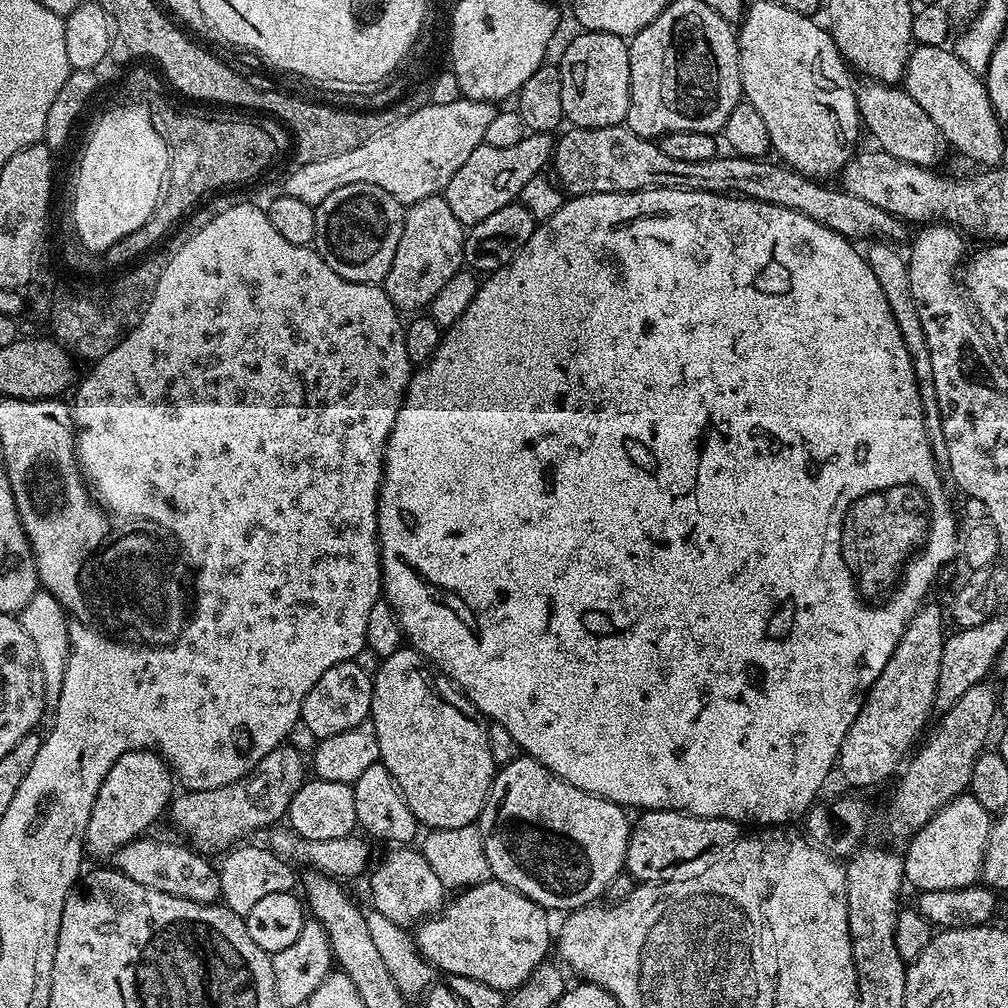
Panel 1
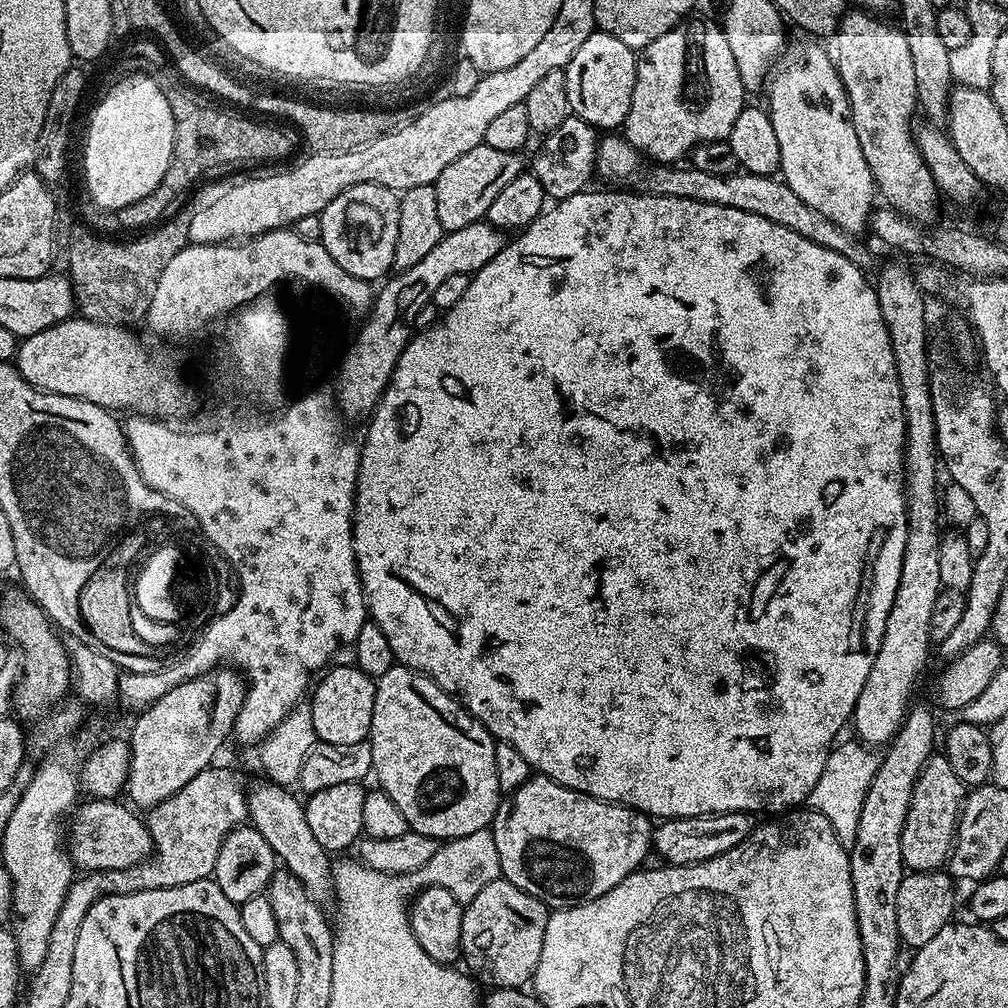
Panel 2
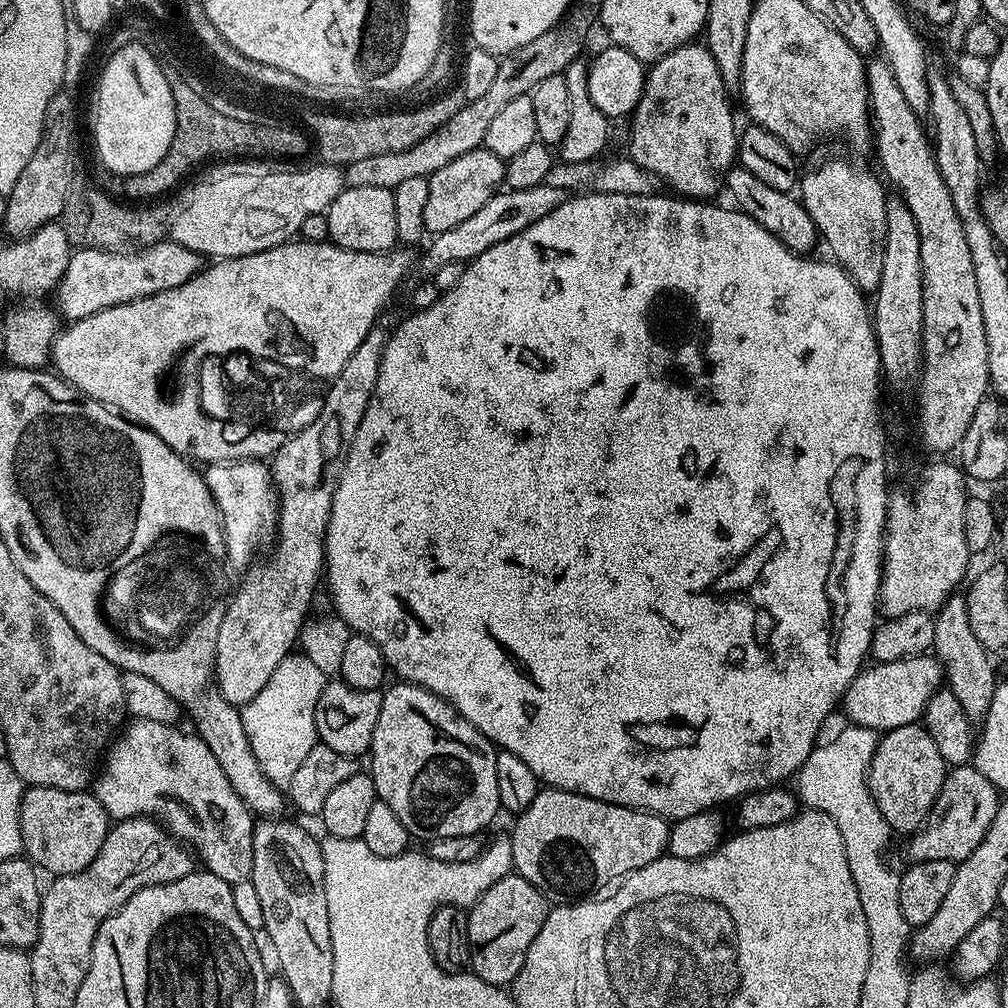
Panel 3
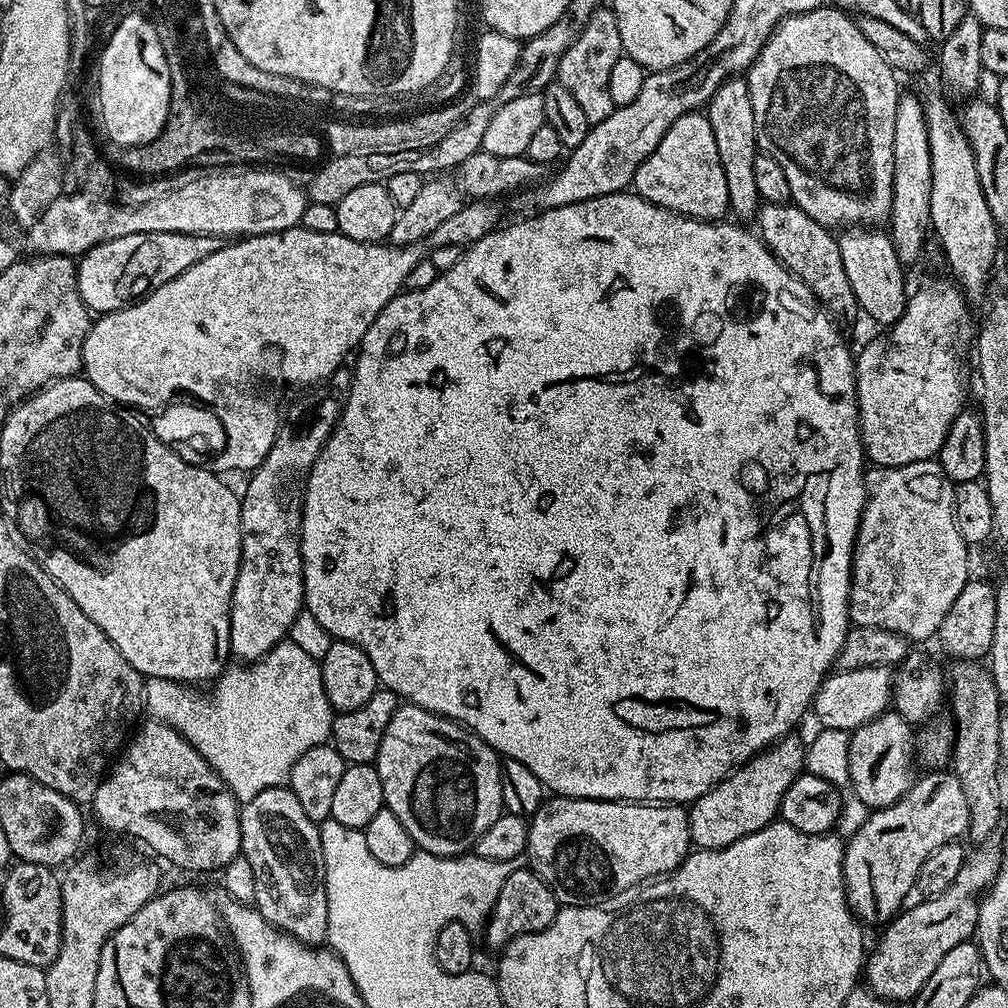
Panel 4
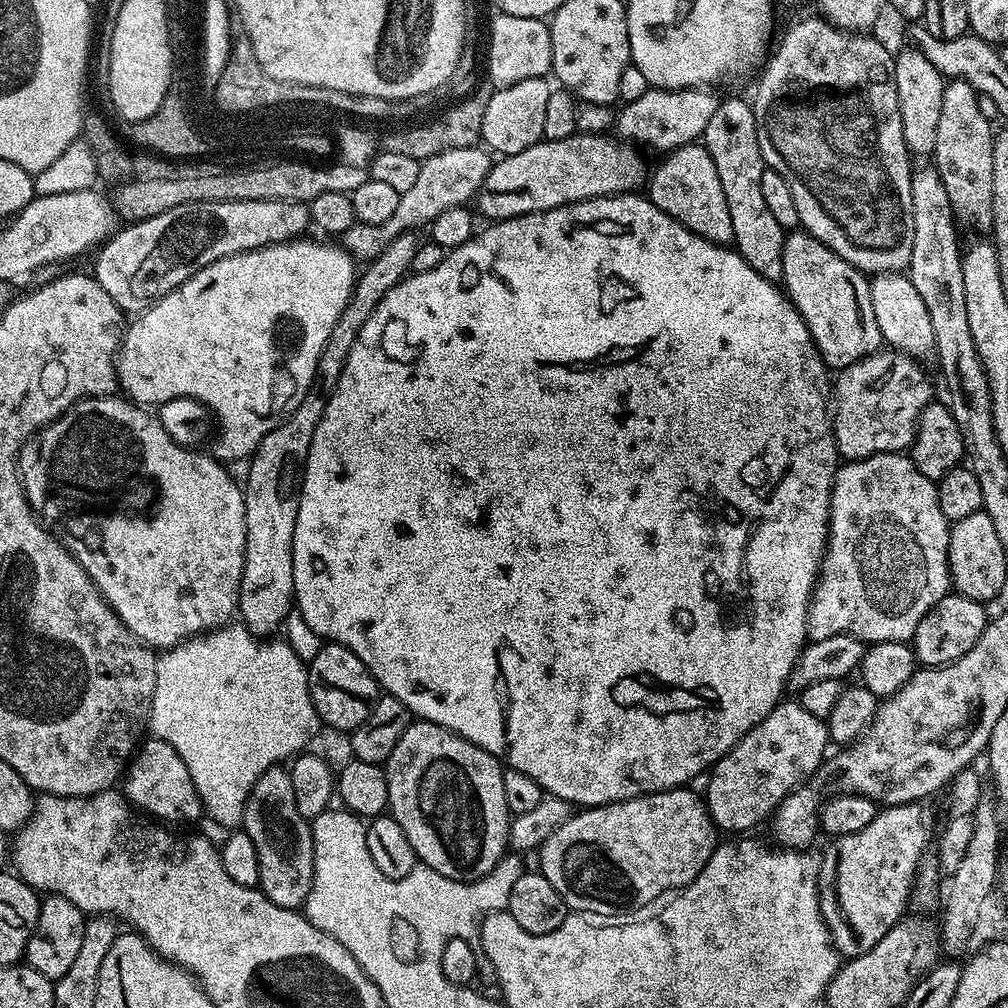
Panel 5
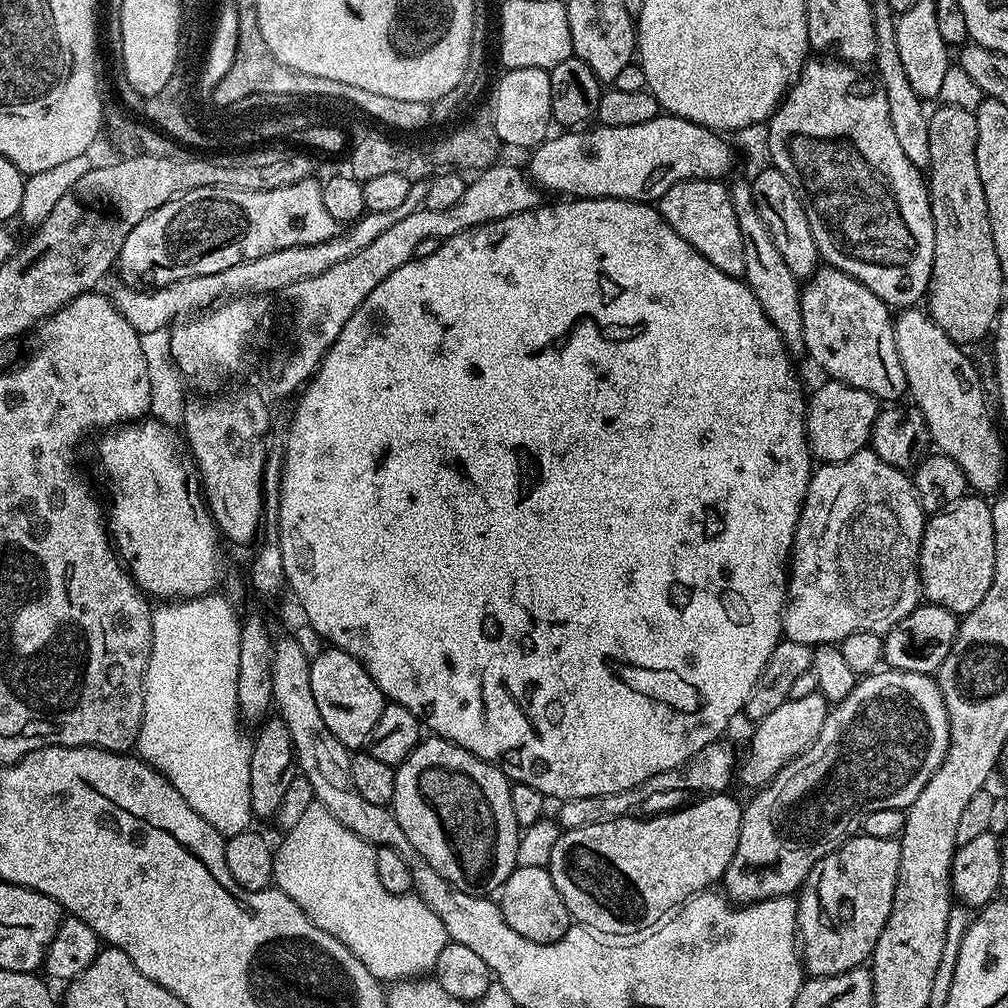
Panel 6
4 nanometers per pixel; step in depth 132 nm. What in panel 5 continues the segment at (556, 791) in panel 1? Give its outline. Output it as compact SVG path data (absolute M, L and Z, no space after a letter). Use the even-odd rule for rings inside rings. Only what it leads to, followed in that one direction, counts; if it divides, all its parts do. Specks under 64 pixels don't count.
M688 786L671 788L665 792L651 792L648 796L639 796L633 800L620 800L616 804L598 804L577 811L566 822L562 822L562 826L558 826L558 830L554 830L554 834L550 834L550 838L546 838L546 842L540 845L538 849L538 855L540 855L539 871L543 872L546 882L550 882L550 886L554 886L554 890L558 890L558 894L564 899L565 904L571 911L593 912L605 918L620 918L625 914L635 913L632 912L635 908L646 907L651 900L658 899L663 892L668 892L667 894L675 893L696 880L696 875L700 873L702 866L706 866L710 854L718 843L718 837L716 837L718 836L718 829L713 824L711 817L708 816L705 801L699 795L696 797L691 792L692 790Z

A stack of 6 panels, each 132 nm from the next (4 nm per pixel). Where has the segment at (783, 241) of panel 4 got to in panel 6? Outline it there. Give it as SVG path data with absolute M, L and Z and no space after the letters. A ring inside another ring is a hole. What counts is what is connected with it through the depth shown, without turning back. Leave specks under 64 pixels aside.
M831 266L817 267L811 276L807 277L800 293L802 306L802 330L804 331L804 351L825 373L825 377L840 380L843 384L854 386L858 390L866 390L874 394L881 402L896 402L908 391L906 370L902 370L902 358L898 354L898 342L894 338L893 313L889 305L878 298L862 282L858 282L850 274Z

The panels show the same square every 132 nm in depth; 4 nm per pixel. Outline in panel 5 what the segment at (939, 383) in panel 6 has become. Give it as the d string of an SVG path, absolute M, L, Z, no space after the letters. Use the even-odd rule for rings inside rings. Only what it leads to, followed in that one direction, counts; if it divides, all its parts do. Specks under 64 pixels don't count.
M904 272L875 273L870 280L870 303L874 305L874 319L878 321L881 341L889 349L905 352L913 358L933 355L934 330L930 327L930 314Z

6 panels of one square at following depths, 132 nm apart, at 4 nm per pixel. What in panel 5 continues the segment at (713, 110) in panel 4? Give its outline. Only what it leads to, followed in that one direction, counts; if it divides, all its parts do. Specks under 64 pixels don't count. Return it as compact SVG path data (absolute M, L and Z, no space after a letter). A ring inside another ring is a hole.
M721 99L718 110L714 110L714 115L706 126L702 143L710 154L710 158L714 158L714 167L718 169L718 179L722 182L722 194L726 194L726 206L730 209L730 223L734 225L732 244L735 251L739 252L740 257L750 266L754 266L754 270L758 270L758 274L762 274L767 280L783 281L782 246L784 245L786 230L778 222L778 218L774 218L774 213L766 207L762 195L762 174L766 165L758 146L758 130L751 103L747 99Z

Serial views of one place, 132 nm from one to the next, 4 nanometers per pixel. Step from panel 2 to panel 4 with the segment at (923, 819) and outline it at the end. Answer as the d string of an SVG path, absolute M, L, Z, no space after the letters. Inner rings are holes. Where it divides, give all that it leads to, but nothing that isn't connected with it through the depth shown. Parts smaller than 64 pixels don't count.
M895 710L884 712L878 718L857 728L849 735L848 745L850 746L848 784L850 789L852 788L851 795L862 801L868 809L890 806L901 800L912 789L914 777L917 775L917 765L914 763L918 756L916 736L913 725L909 724L906 718L899 716Z

